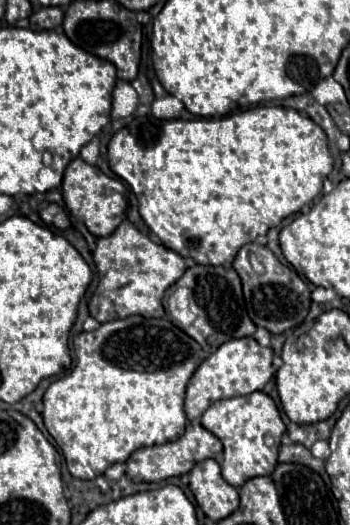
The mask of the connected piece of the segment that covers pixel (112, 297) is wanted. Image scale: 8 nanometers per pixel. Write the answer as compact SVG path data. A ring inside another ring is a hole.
M122 221L110 237L100 237L96 241L94 263L98 267L100 281L88 303L88 309L90 315L100 323L124 319L130 315L164 317L162 297L166 289L186 271L186 263L176 251L154 243L130 221Z

